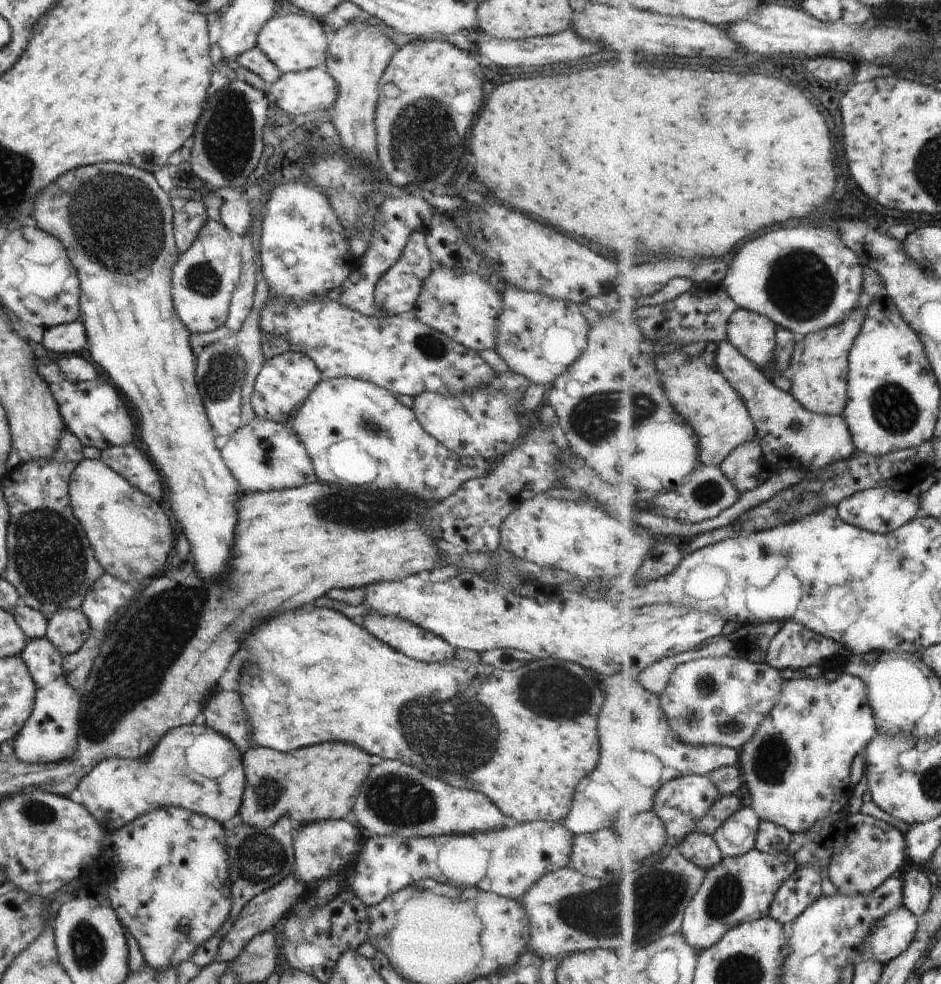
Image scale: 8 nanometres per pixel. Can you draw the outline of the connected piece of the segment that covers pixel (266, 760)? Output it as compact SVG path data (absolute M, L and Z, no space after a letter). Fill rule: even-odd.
M322 743L319 745L312 745L311 747L304 747L295 751L290 751L289 753L283 753L282 751L277 751L276 749L271 749L268 747L254 746L242 754L245 785L238 814L240 814L240 818L242 818L242 822L246 826L261 829L270 828L272 825L276 824L276 821L279 818L282 818L283 816L287 816L290 818L290 820L292 820L292 822L300 825L304 825L306 823L315 823L316 821L340 820L344 818L344 816L346 816L350 810L353 810L353 804L355 803L356 797L358 796L360 785L370 774L371 768L374 765L379 765L382 760L384 759L369 755L367 752L362 751L361 748L346 743Z

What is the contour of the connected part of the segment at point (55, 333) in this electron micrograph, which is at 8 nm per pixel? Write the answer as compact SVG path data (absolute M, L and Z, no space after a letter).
M74 321L47 328L41 344L54 354L79 354L87 346L85 326Z

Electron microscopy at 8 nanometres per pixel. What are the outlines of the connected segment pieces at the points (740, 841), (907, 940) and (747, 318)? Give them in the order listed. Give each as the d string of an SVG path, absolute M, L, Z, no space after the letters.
M743 806L714 834L725 857L739 857L757 848L761 816L753 807Z
M902 905L886 915L863 944L861 958L887 965L903 955L916 940L920 928L917 914Z
M739 308L732 315L729 340L753 363L766 370L775 361L778 325L769 316Z

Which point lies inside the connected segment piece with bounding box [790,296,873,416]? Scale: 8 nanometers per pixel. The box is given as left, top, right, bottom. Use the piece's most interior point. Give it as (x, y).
(820, 368)

